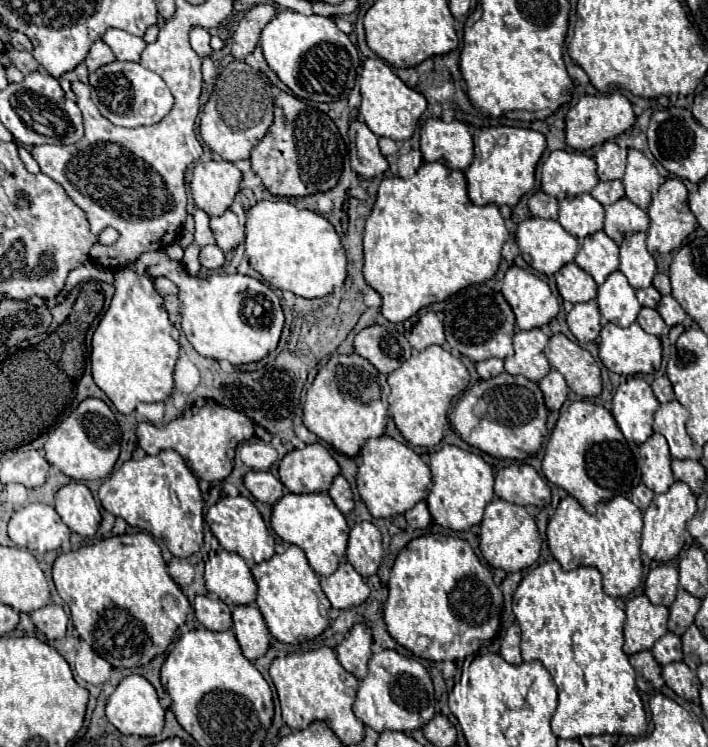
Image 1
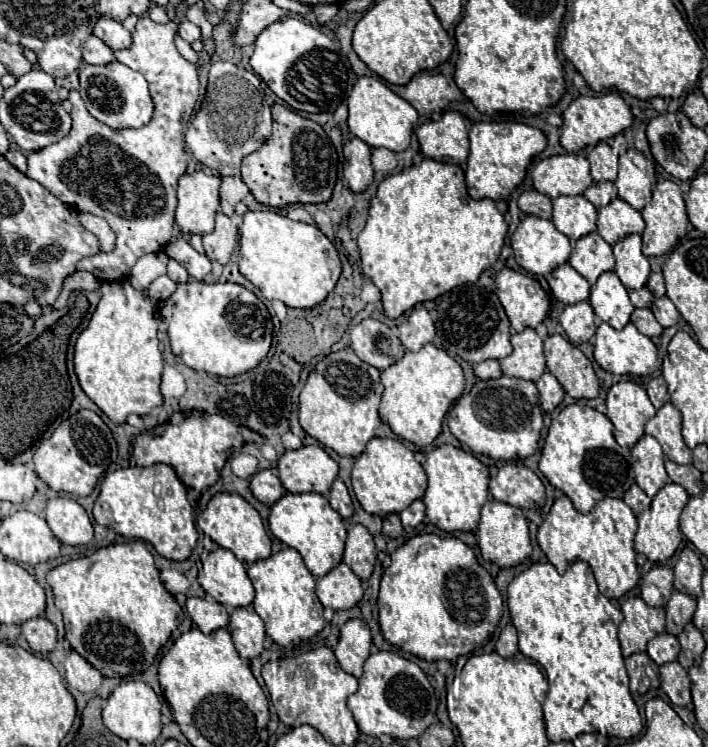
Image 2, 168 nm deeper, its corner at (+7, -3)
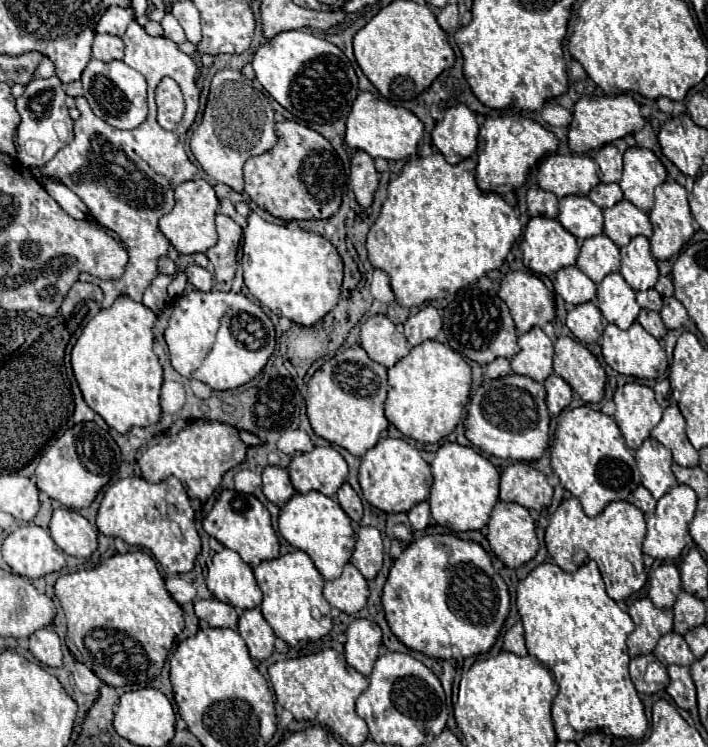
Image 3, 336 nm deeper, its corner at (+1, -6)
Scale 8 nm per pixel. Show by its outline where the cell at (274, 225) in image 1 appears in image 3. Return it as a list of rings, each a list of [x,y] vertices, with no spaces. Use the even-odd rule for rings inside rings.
[[[251,213],[249,225],[243,231],[241,265],[249,291],[273,313],[299,325],[313,325],[337,305],[343,261],[337,249],[319,233],[273,225]]]

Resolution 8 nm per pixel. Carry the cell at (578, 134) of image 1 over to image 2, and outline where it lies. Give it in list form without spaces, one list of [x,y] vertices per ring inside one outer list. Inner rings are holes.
[[[611,92],[603,96],[579,96],[563,112],[561,146],[567,152],[581,152],[587,146],[595,146],[601,140],[613,138],[615,134],[623,132],[631,124],[633,124],[633,114],[619,92]]]

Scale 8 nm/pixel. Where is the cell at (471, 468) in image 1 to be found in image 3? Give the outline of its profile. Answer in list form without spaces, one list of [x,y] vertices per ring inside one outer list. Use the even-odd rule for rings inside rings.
[[[443,443],[439,447],[439,451],[435,453],[435,459],[431,463],[431,473],[433,473],[433,485],[431,485],[431,497],[429,503],[423,501],[419,505],[415,505],[407,515],[409,515],[409,523],[413,529],[425,529],[429,525],[429,519],[433,515],[433,519],[451,529],[451,531],[475,531],[475,529],[483,529],[489,521],[489,513],[495,507],[495,503],[499,501],[499,471],[477,451],[473,451],[471,447],[463,447],[459,443]]]

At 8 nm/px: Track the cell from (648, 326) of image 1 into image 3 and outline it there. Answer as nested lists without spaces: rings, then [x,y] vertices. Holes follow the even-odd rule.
[[[641,309],[637,321],[639,321],[639,323],[643,325],[643,329],[645,329],[647,333],[651,333],[655,339],[663,339],[663,337],[667,335],[667,329],[665,329],[665,325],[663,325],[663,321],[661,321],[661,317],[659,317],[657,311]]]

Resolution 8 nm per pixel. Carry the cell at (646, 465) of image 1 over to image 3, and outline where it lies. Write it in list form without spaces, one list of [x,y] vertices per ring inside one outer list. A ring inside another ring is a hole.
[[[645,439],[643,445],[635,451],[635,459],[641,483],[651,491],[655,499],[661,499],[669,489],[677,485],[677,479],[671,471],[671,451],[665,449],[657,439]]]

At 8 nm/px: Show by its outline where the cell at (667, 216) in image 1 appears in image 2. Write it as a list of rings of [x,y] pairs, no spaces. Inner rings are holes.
[[[661,180],[653,186],[651,200],[641,210],[641,214],[643,214],[643,220],[647,224],[647,228],[643,232],[643,254],[645,256],[665,256],[687,234],[689,218],[685,212],[685,202],[683,202],[679,186],[673,180]]]

